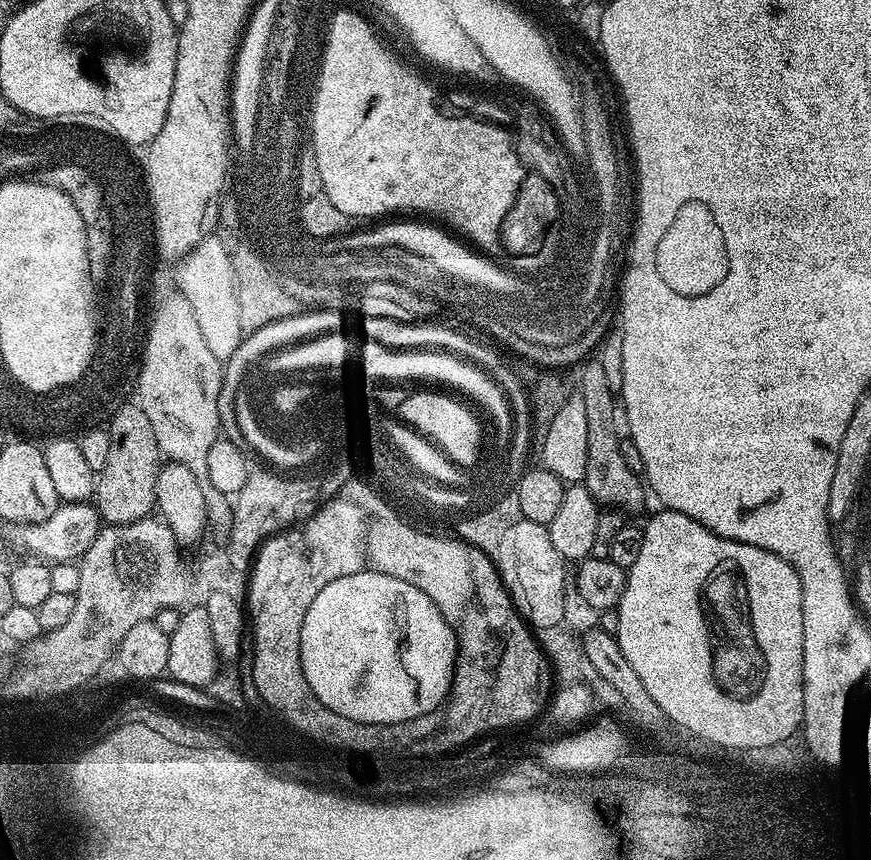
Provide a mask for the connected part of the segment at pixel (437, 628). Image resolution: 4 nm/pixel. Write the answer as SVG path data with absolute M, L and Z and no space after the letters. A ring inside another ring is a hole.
M360 572L338 578L336 584L331 584L328 590L318 597L315 606L308 612L308 625L304 627L304 661L308 672L308 681L316 688L316 693L327 704L332 704L335 713L353 719L358 725L370 724L377 726L390 726L395 720L411 718L415 712L424 712L430 706L440 706L447 701L448 690L452 683L452 676L456 662L456 633L442 618L438 606L417 586L410 586L399 578L390 574L376 572Z

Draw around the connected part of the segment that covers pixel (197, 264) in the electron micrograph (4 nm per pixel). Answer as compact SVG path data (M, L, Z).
M207 235L196 247L179 259L176 270L177 289L190 301L197 315L202 338L210 346L210 354L222 362L230 359L238 350L244 335L240 328L240 310L234 269L217 235Z

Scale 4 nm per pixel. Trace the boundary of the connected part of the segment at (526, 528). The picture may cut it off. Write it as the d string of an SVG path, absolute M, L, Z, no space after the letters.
M523 520L508 537L510 577L516 586L512 596L513 606L533 629L556 628L564 620L564 568L565 560L554 550L548 525Z

